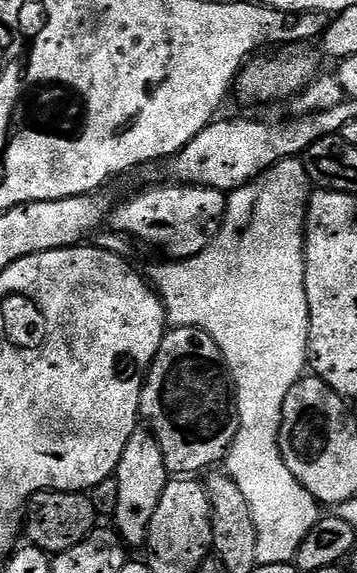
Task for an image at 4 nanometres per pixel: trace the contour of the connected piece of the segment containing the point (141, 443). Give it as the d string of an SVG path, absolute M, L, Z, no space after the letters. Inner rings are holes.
M137 430L130 434L130 442L126 442L126 450L122 450L122 458L118 462L114 477L114 485L116 484L114 531L120 535L125 545L143 545L147 541L154 510L158 510L158 498L162 498L162 490L166 490L169 479L170 473L162 458L162 450L152 437L152 433Z

